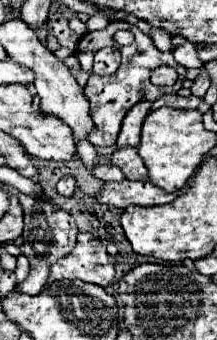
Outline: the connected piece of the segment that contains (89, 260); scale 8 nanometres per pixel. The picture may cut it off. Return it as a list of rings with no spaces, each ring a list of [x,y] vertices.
[[[79,232],[75,248],[55,264],[51,264],[51,274],[43,290],[55,280],[83,280],[111,290],[115,284],[115,268],[105,252],[105,246],[93,232]]]

